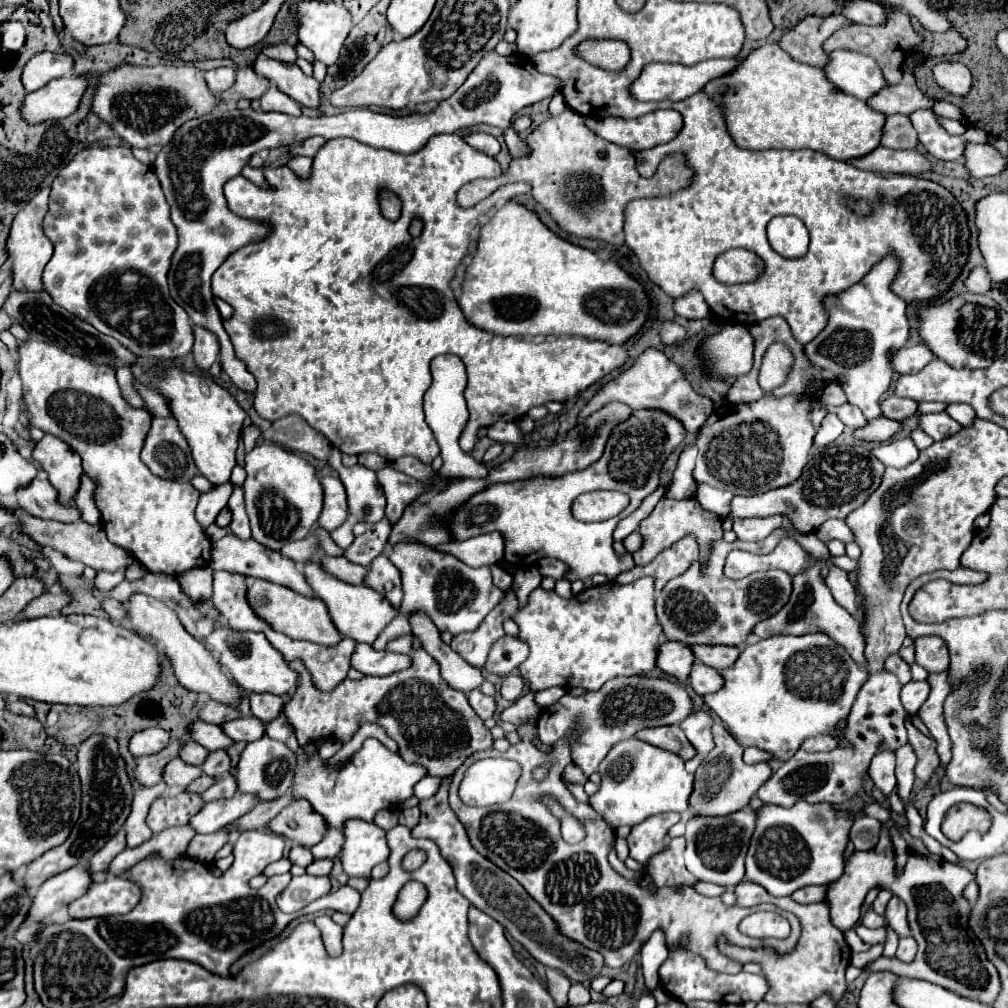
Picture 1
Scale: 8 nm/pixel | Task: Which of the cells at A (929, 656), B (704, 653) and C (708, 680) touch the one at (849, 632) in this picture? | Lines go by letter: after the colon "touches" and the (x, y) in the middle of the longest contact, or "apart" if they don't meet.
A: apart
B: apart
C: apart

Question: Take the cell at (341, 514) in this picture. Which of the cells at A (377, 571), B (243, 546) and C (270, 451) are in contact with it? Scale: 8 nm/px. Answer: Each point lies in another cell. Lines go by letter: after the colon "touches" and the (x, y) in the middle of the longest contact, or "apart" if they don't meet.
A: apart
B: apart
C: touches (323, 498)

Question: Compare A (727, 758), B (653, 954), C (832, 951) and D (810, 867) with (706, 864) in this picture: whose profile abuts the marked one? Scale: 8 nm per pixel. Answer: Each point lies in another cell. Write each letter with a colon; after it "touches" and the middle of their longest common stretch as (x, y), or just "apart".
A: touches (718, 816)
B: apart
C: touches (738, 883)
D: touches (748, 844)

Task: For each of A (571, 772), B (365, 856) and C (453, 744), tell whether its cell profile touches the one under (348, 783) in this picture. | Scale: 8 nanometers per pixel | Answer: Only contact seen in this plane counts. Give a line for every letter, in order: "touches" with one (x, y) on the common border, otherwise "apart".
A: apart
B: touches (355, 818)
C: touches (412, 763)

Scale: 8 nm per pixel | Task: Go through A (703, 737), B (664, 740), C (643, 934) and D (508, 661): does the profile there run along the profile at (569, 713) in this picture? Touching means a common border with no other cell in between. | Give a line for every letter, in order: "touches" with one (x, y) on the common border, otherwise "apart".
A: touches (685, 717)
B: touches (656, 726)
C: touches (536, 728)
D: apart

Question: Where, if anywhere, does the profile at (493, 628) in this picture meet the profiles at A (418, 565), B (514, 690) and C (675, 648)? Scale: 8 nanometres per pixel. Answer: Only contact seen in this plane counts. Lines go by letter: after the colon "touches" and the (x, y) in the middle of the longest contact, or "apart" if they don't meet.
A: touches (484, 618)
B: apart
C: apart

